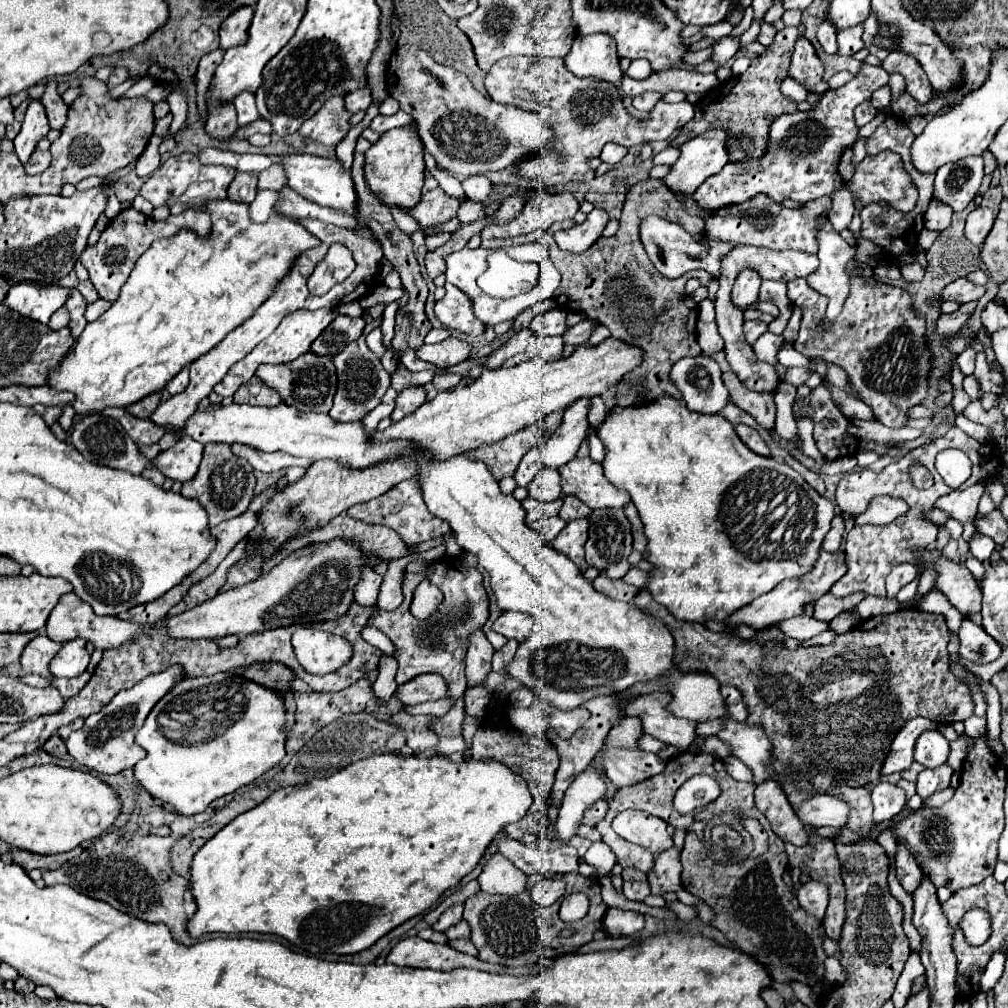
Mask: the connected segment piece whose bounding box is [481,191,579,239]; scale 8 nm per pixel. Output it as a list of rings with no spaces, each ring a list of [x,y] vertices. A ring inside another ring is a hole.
[[[539,191],[529,197],[525,207],[521,209],[521,215],[517,215],[511,223],[507,223],[503,227],[487,225],[481,231],[481,239],[515,237],[515,235],[525,235],[531,231],[547,231],[555,221],[573,219],[573,215],[577,211],[579,211],[579,203],[573,197],[573,193]]]

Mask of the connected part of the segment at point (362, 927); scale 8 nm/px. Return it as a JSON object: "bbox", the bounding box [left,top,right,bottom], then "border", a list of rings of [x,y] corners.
{"bbox":[189,753,531,955],"border":[[[381,753],[371,755],[367,759],[355,761],[349,767],[341,769],[339,773],[327,779],[313,779],[303,785],[293,785],[275,791],[267,797],[259,807],[245,811],[243,815],[235,817],[223,831],[211,837],[195,855],[191,865],[191,891],[197,901],[197,913],[189,921],[189,933],[199,937],[207,931],[223,931],[223,933],[273,933],[285,937],[295,947],[301,947],[313,955],[319,953],[359,953],[369,949],[379,937],[389,933],[393,927],[401,925],[403,921],[427,911],[437,899],[453,885],[457,885],[467,873],[475,869],[491,841],[503,831],[505,825],[519,821],[531,805],[531,793],[525,779],[515,773],[505,763],[495,759],[473,759],[473,757],[447,757],[447,755],[403,755],[403,753]]]}

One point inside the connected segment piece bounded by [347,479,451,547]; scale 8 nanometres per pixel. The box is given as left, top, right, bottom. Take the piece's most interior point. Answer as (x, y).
(402, 508)

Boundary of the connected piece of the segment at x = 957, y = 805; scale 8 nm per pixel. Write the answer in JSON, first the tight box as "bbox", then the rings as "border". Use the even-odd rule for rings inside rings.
{"bbox":[893,733,1007,893],"border":[[[967,733],[959,735],[963,741],[967,741],[967,757],[961,771],[961,783],[953,795],[951,801],[941,805],[935,815],[929,817],[927,809],[921,809],[919,813],[893,823],[897,839],[903,839],[913,855],[917,855],[917,863],[921,863],[921,869],[931,875],[931,881],[935,887],[949,887],[953,893],[971,885],[981,883],[985,877],[993,875],[995,863],[997,863],[997,843],[1005,829],[1005,815],[1003,815],[1003,801],[1005,801],[1005,787],[1007,787],[1007,765],[999,755],[995,755],[987,741],[983,737],[969,737]]]}

